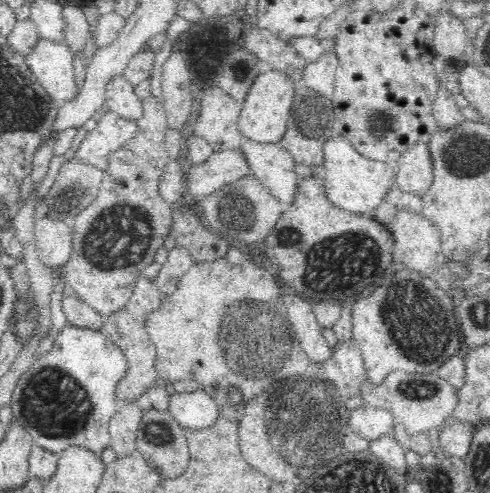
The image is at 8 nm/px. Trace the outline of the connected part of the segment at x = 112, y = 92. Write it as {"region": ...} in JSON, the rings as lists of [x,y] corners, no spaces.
{"region":[[[113,74],[113,78],[107,80],[104,104],[127,120],[136,121],[141,114],[141,100],[131,84],[125,81],[125,76]]]}

